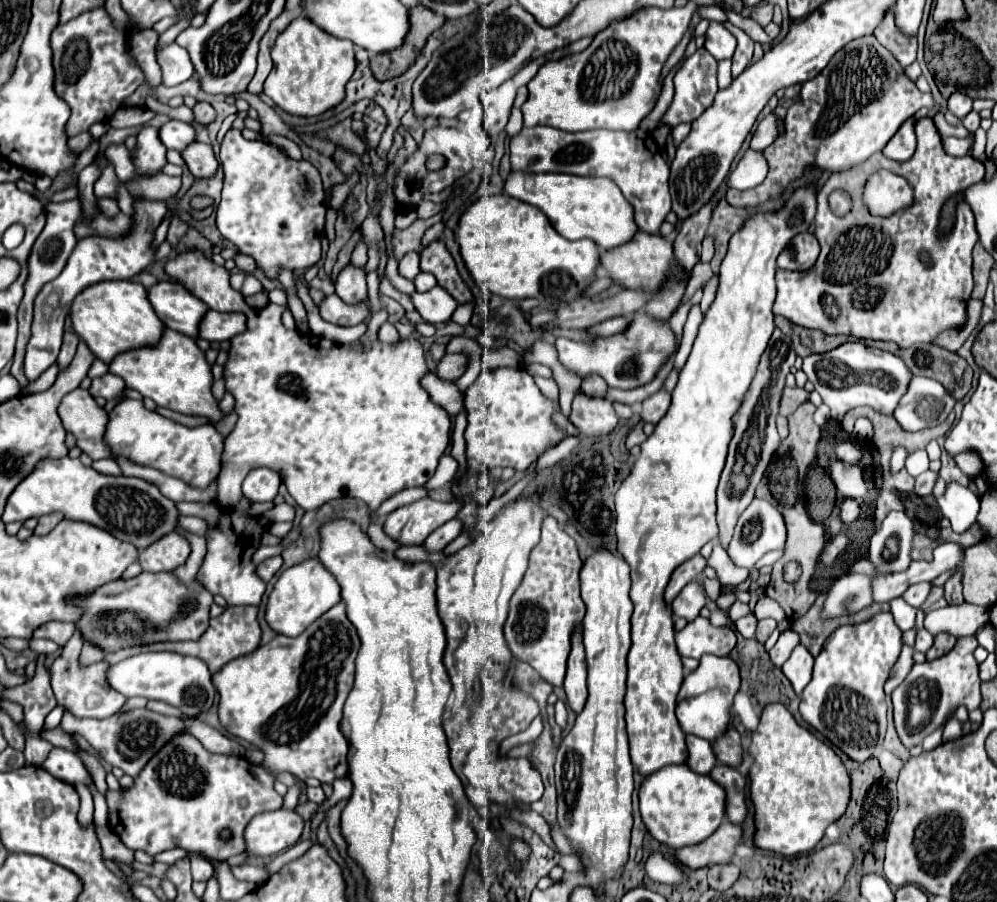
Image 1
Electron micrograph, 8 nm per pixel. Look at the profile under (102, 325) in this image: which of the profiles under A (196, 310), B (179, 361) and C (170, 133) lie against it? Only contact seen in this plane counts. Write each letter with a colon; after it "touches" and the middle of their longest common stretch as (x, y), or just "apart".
A: touches (154, 310)
B: touches (139, 346)
C: apart

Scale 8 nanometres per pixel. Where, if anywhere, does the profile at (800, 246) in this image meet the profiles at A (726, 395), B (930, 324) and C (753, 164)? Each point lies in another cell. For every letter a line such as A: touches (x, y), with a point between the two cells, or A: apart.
A: touches (787, 246)
B: touches (812, 265)
C: apart

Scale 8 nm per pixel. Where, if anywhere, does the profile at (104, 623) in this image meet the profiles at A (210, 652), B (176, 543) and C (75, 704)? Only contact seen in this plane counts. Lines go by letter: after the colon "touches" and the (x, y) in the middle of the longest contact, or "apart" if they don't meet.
A: touches (162, 641)
B: touches (189, 552)
C: touches (80, 632)

